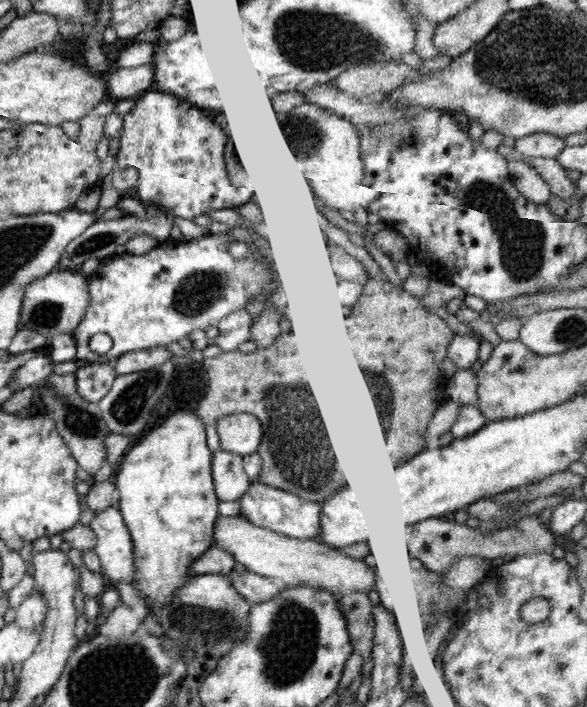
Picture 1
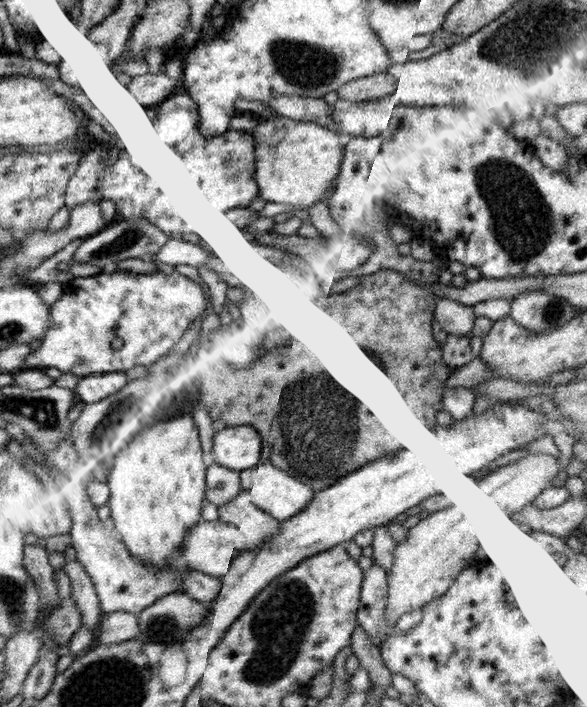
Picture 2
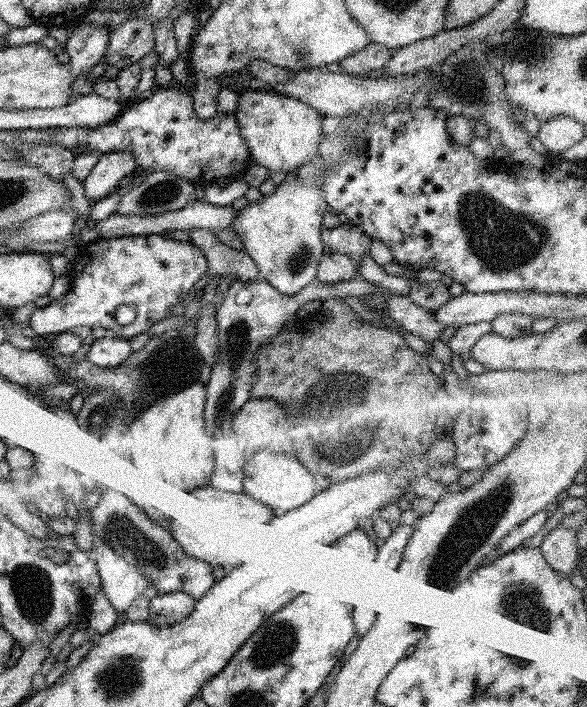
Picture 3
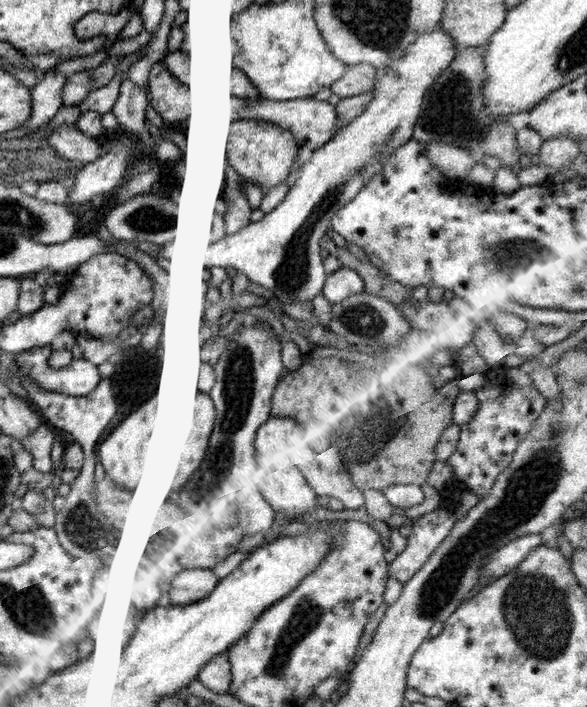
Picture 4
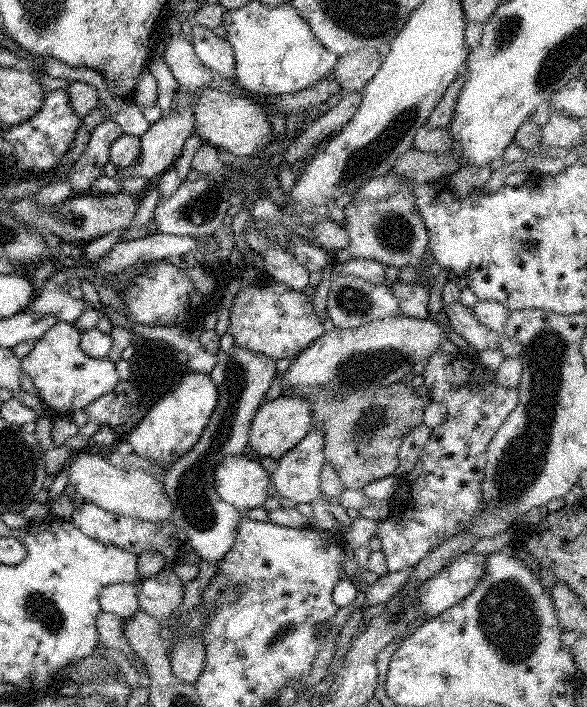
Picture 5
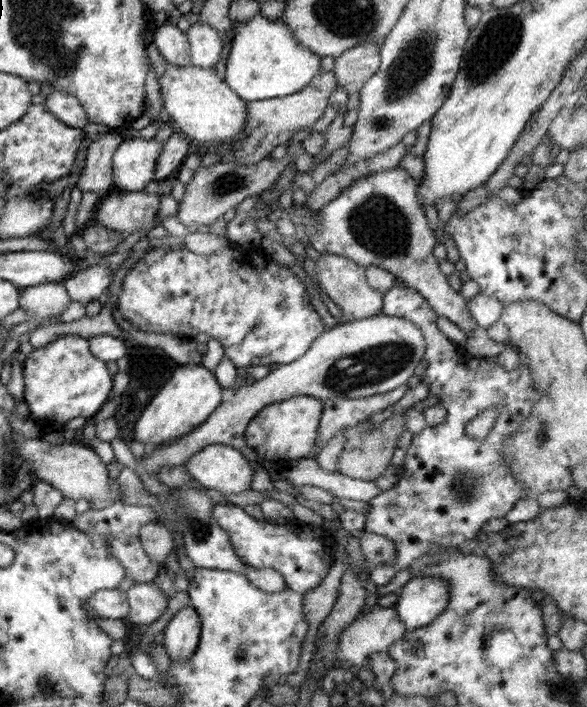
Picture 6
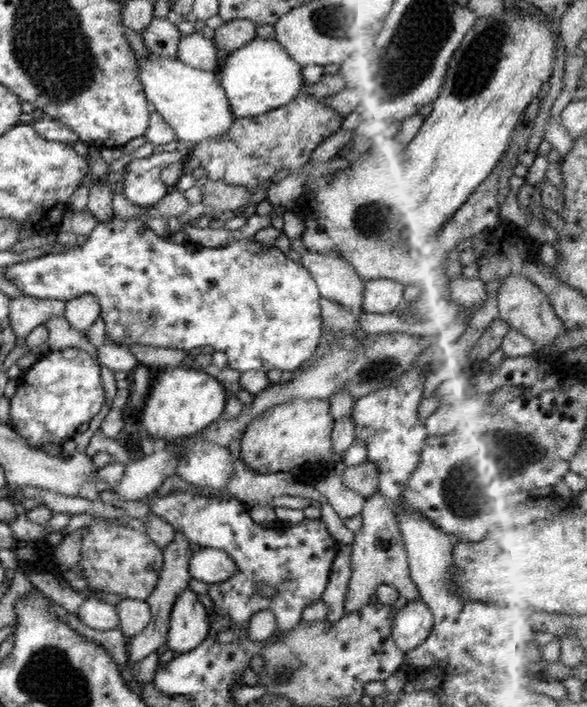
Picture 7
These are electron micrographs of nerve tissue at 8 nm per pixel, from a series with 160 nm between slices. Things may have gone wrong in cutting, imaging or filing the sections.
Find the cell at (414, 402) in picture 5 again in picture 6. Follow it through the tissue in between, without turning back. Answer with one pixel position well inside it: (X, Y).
(369, 449)

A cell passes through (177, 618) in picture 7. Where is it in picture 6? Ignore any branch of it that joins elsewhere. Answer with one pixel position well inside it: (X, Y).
(182, 635)

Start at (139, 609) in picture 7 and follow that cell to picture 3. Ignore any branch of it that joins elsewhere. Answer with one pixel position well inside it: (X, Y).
(166, 608)

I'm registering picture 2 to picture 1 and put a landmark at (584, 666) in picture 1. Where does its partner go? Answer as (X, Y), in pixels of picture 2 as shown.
(550, 669)

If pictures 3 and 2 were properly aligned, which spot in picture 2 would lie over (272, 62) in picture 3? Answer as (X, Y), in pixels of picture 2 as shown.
(273, 86)

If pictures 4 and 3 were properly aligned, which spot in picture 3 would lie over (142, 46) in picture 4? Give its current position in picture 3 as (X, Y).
(176, 21)

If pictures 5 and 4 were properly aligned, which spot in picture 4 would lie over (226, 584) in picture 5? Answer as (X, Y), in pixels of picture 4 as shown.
(252, 576)

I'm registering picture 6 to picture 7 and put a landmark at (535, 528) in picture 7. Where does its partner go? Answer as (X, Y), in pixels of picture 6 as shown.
(538, 536)

